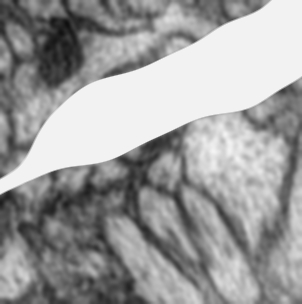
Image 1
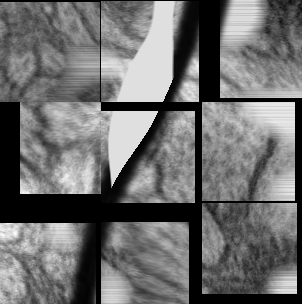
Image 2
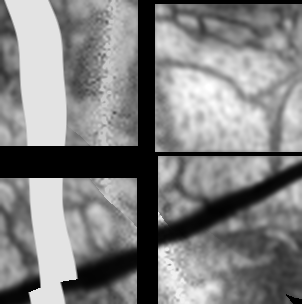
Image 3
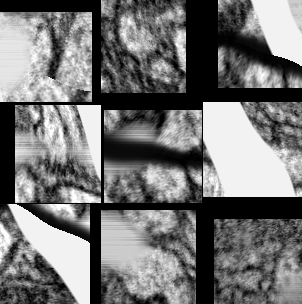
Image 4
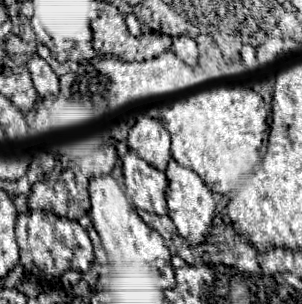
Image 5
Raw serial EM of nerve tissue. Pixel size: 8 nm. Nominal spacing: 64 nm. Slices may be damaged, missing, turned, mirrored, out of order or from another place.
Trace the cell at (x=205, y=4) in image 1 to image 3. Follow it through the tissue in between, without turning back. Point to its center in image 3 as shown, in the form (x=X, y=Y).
(x=238, y=35)

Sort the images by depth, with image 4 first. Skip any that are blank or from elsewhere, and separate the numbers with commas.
4, 2, 1, 5, 3

